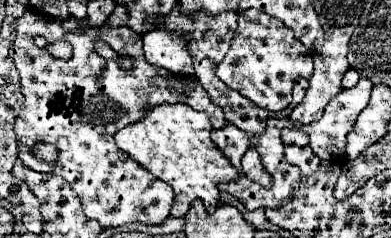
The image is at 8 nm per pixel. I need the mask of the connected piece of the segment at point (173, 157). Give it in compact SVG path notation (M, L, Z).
M162 103L160 107L146 109L140 121L116 131L114 139L124 153L128 153L134 161L138 161L142 167L146 167L174 189L176 203L172 205L170 215L184 217L194 199L202 199L206 209L212 213L218 205L216 185L222 181L238 179L238 171L212 143L210 129L212 125L204 111L196 111L182 103Z

